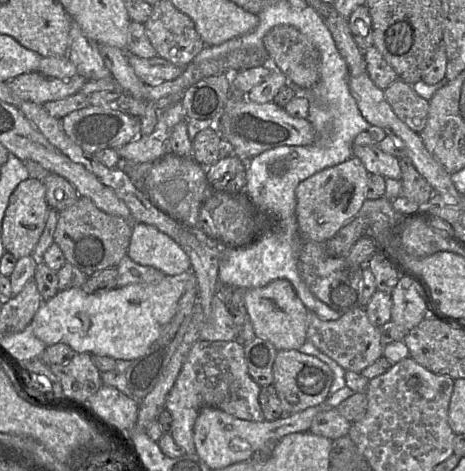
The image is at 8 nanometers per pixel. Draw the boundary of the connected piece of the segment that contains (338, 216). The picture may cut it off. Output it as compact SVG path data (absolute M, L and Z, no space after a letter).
M356 157L325 168L302 181L296 188L296 219L303 240L325 243L355 218L366 200L369 172Z

